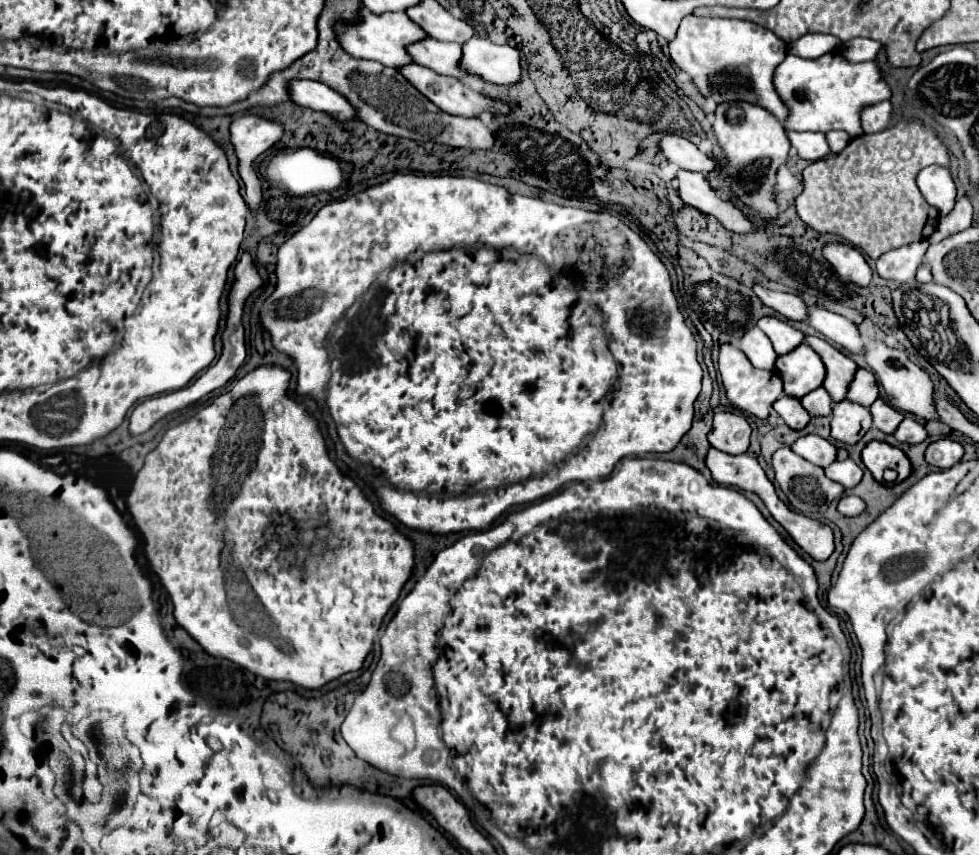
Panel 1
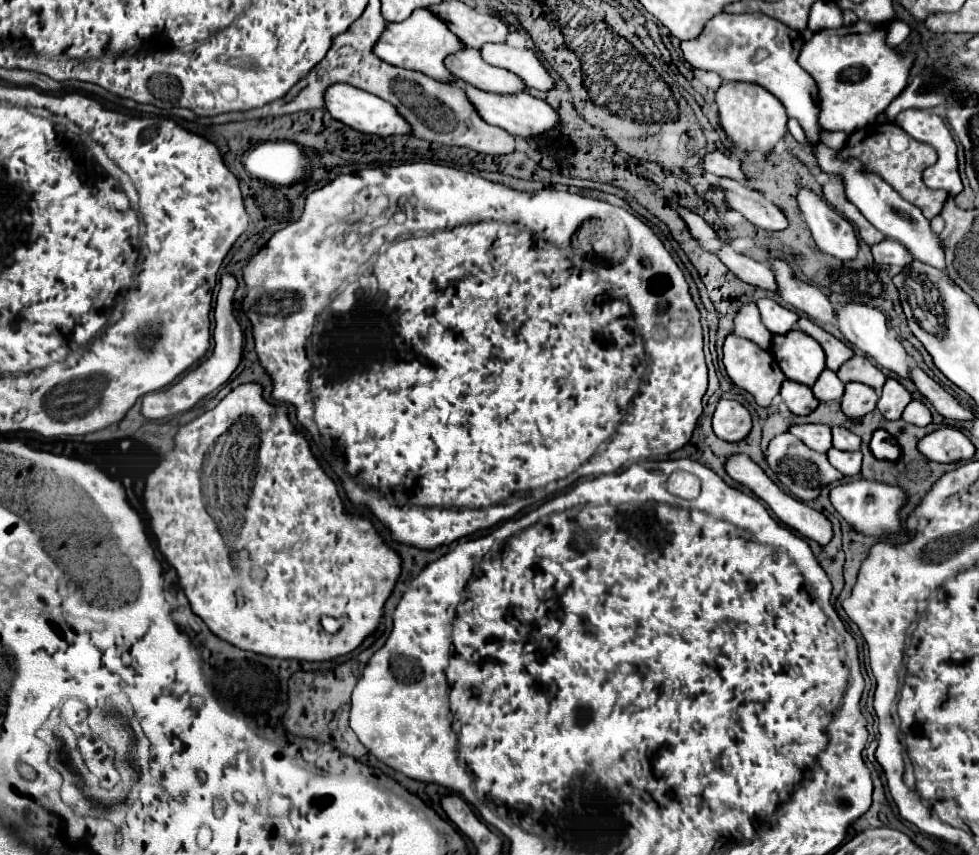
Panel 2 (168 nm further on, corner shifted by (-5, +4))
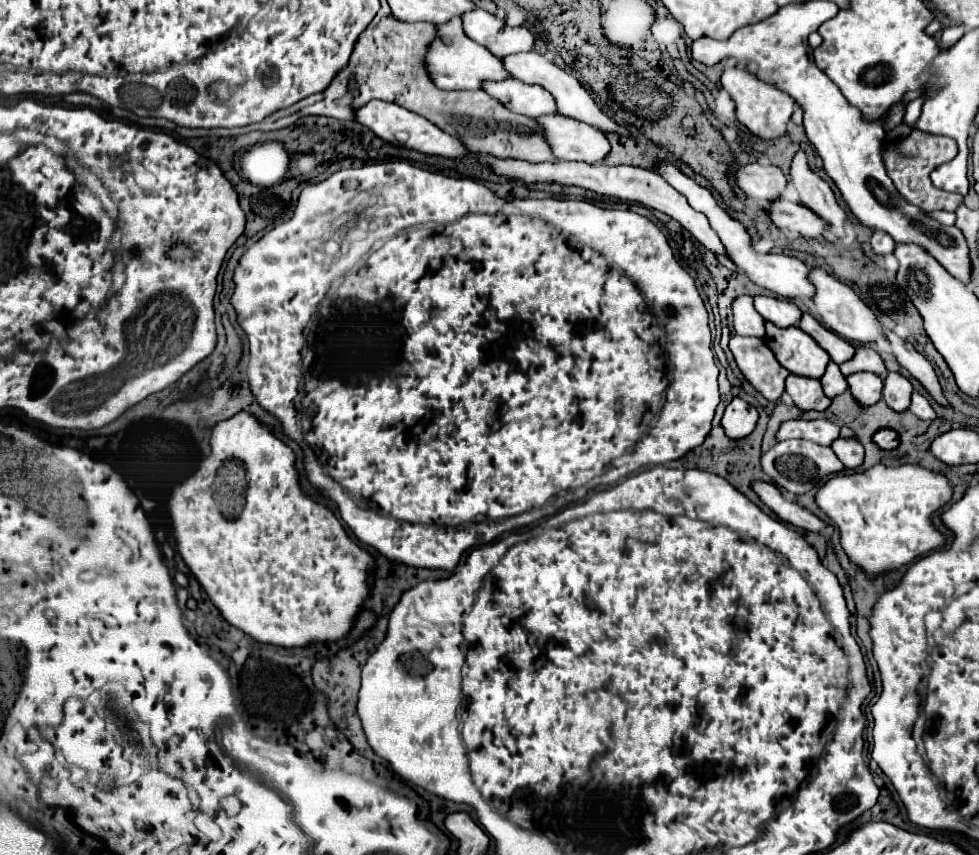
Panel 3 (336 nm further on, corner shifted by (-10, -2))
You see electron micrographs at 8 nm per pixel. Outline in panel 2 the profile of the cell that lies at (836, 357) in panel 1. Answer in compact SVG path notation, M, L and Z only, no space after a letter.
M800 317L800 319L798 319L796 329L804 331L806 335L814 337L814 339L820 343L820 347L822 347L824 353L826 353L826 367L828 367L830 371L834 371L834 373L836 373L848 359L854 357L854 351L852 351L850 347L846 347L842 341L838 341L836 337L832 337L830 333L826 333L822 327L818 327L816 323L812 323L812 321L806 319L806 317Z

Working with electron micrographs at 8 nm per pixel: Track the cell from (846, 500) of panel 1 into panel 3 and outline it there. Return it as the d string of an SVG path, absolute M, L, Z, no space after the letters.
M873 465L863 473L851 475L833 475L817 493L815 503L817 507L827 513L827 517L839 527L839 541L843 551L847 553L849 561L865 573L867 579L875 579L889 571L897 571L905 563L913 561L915 557L939 549L945 545L945 535L935 529L933 513L945 505L953 495L949 479L941 473L933 473L921 465L899 465L899 467L885 467Z

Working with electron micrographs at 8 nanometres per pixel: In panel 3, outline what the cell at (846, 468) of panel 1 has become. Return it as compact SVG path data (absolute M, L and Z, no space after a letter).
M837 437L831 449L847 469L857 469L863 463L863 445L857 437Z

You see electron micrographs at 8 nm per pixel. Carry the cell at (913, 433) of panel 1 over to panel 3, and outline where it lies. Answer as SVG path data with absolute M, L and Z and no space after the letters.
M913 391L913 397L911 397L911 407L909 407L919 419L925 419L925 421L933 421L937 415L935 415L935 411L933 411L933 407L929 405L929 401L927 401L927 397L925 395L921 395L921 393L917 393L917 391Z

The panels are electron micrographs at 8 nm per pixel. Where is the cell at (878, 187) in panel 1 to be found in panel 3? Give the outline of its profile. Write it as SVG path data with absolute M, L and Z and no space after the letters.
M913 129L909 137L905 137L903 141L897 143L887 143L883 147L883 161L887 165L887 173L893 179L897 191L901 193L901 197L909 203L913 203L915 207L929 211L929 209L945 209L945 211L955 211L961 203L963 203L963 195L957 193L947 193L941 191L937 187L933 187L929 173L939 167L945 161L951 161L957 153L957 143L951 137L943 137L943 135L931 135L919 129Z

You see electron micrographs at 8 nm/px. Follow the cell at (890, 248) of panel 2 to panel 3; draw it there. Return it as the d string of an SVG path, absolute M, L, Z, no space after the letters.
M873 231L871 247L873 247L873 251L875 251L877 255L887 255L887 253L893 253L893 249L895 249L895 241L891 239L889 233Z

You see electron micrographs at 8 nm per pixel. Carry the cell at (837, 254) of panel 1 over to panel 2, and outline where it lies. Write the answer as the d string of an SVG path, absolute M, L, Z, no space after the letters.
M800 189L798 203L822 253L828 253L842 261L856 259L860 247L854 227L840 213L836 213L832 205L808 189Z

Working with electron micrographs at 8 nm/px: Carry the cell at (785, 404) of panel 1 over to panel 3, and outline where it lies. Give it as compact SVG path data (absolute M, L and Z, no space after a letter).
M791 373L787 377L787 393L791 395L793 403L803 411L807 409L825 411L831 403L831 399L823 393L819 379L811 379L811 377L797 377Z

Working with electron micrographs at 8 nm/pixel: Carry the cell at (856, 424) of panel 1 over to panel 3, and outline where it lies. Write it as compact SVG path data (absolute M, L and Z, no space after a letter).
M859 371L847 377L849 389L853 393L853 397L861 403L861 405L873 405L875 401L881 399L881 389L883 389L883 379L875 373L869 371Z

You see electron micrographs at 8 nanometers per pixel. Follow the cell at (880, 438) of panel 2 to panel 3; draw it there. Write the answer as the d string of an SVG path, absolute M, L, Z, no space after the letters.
M879 429L875 435L873 435L873 441L881 447L881 449L895 449L899 445L899 437L893 429Z

